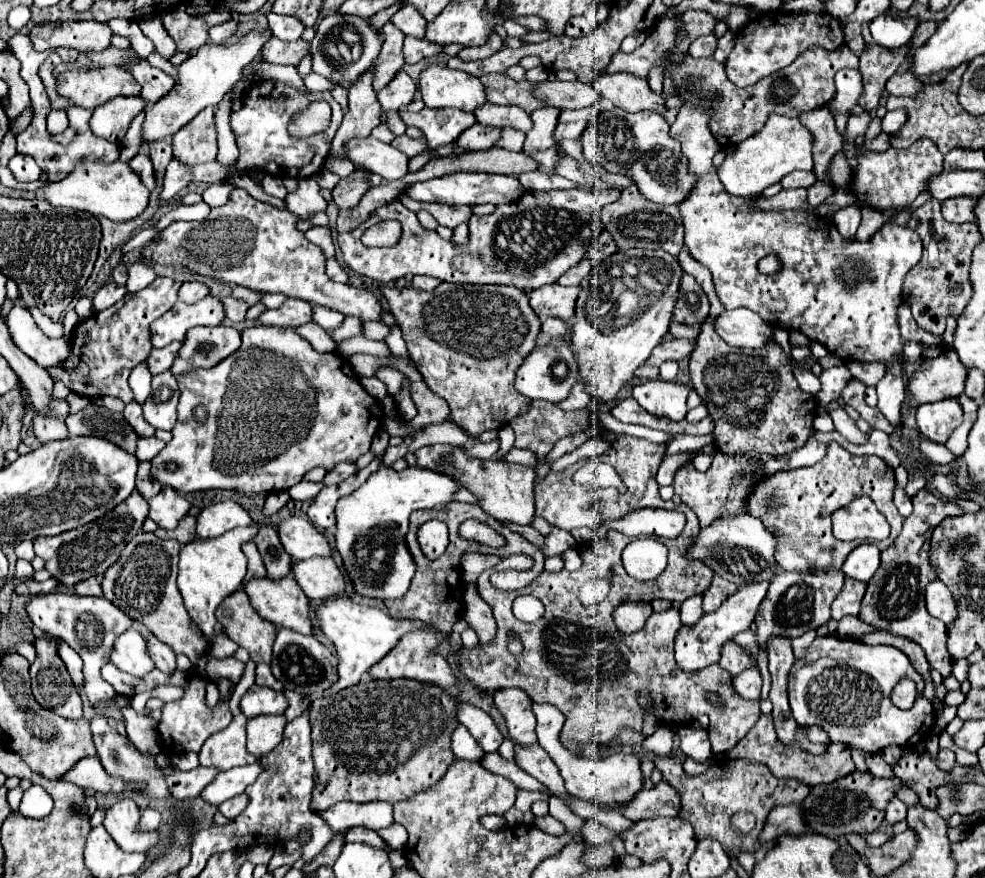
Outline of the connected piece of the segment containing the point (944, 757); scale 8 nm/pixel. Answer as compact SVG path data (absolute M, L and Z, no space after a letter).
M939 749L935 763L937 763L939 769L951 769L951 767L955 765L955 755L953 755L953 751L949 751L949 749Z

